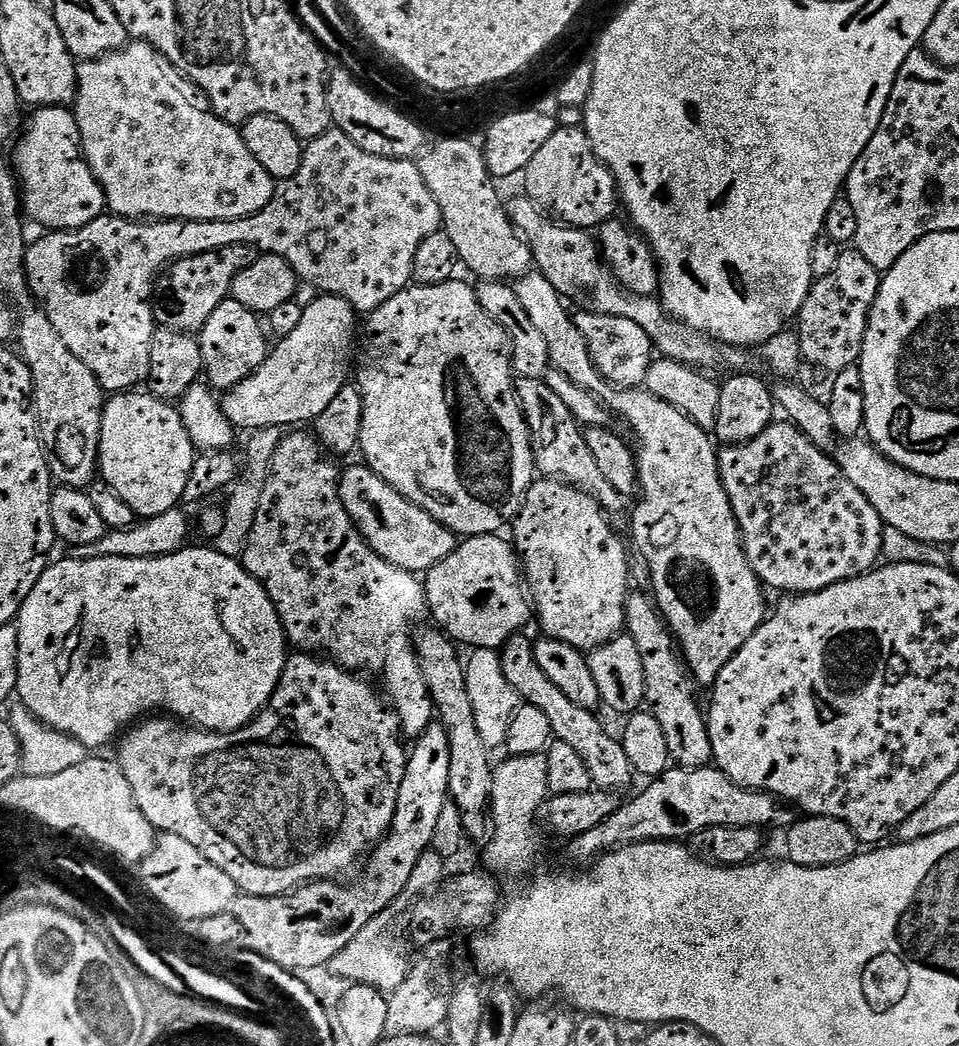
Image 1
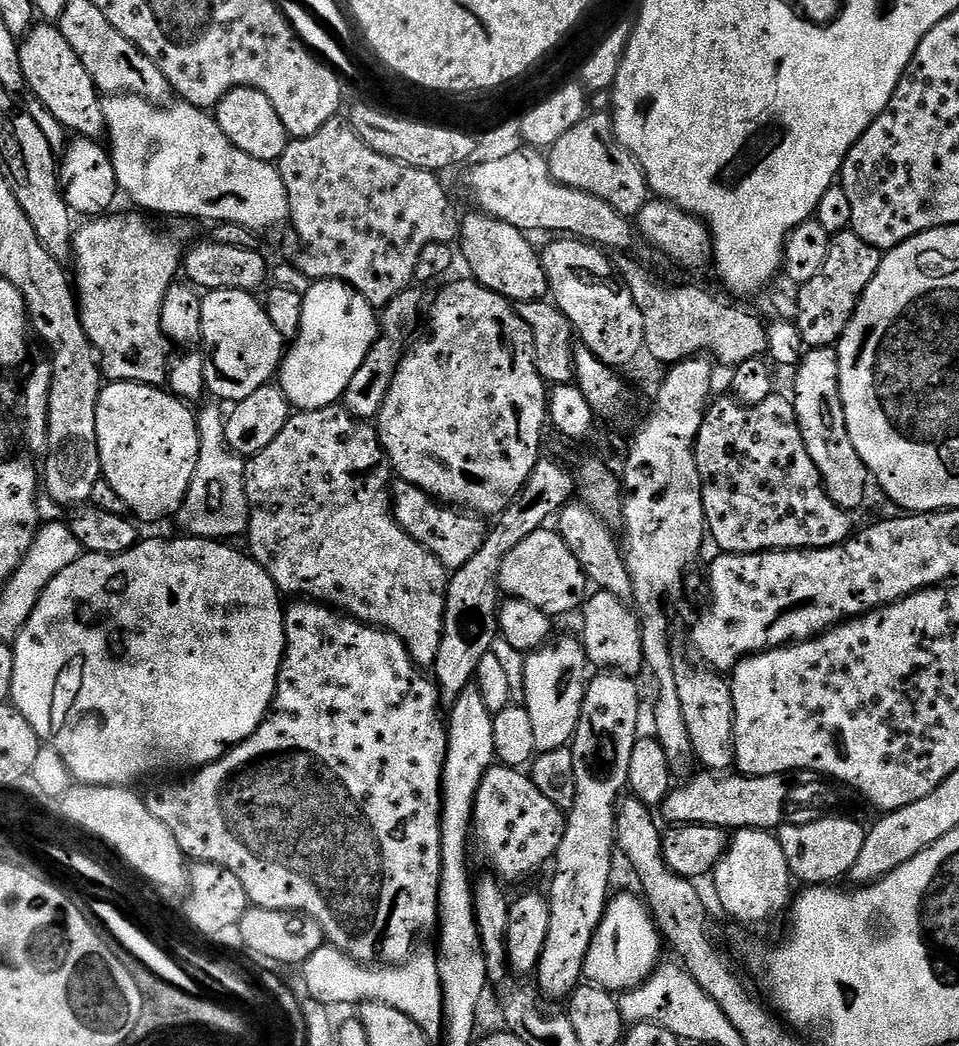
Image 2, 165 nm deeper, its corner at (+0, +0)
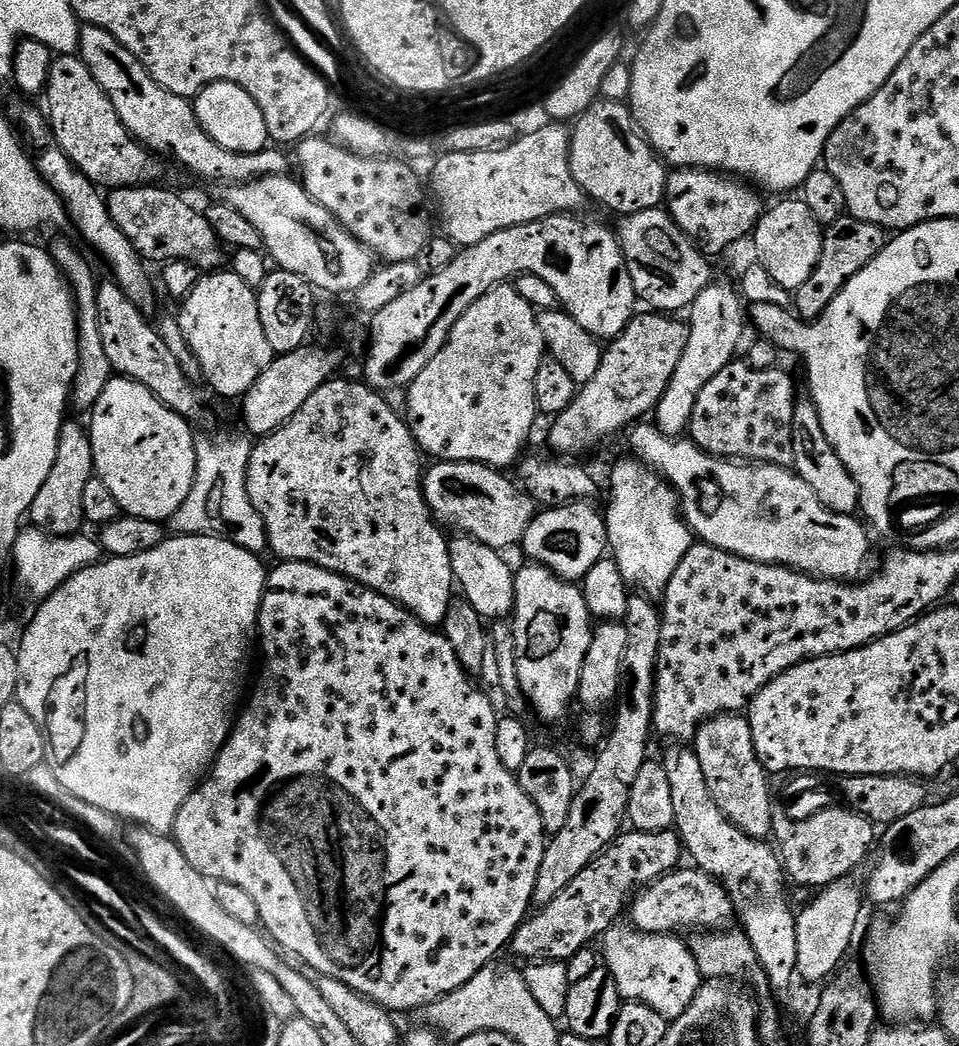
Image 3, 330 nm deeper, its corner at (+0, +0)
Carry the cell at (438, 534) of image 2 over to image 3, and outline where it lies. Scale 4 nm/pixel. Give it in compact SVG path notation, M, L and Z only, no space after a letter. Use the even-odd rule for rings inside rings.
M441 460L431 465L433 468L423 473L422 483L424 485L424 497L428 503L433 517L445 529L453 533L469 536L486 546L497 550L512 548L521 543L528 527L532 525L534 515L534 504L531 499L515 483L507 480L503 471L491 468L478 462L450 462Z

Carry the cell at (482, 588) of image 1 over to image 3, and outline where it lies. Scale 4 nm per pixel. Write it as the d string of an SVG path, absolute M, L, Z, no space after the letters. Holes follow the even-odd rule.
M577 502L575 504L563 504L560 508L544 508L540 513L533 515L532 525L526 530L522 541L522 549L529 557L531 563L540 565L541 568L549 568L555 576L569 582L583 581L591 567L599 560L605 559L608 547L608 526L605 517L596 509L592 502Z

